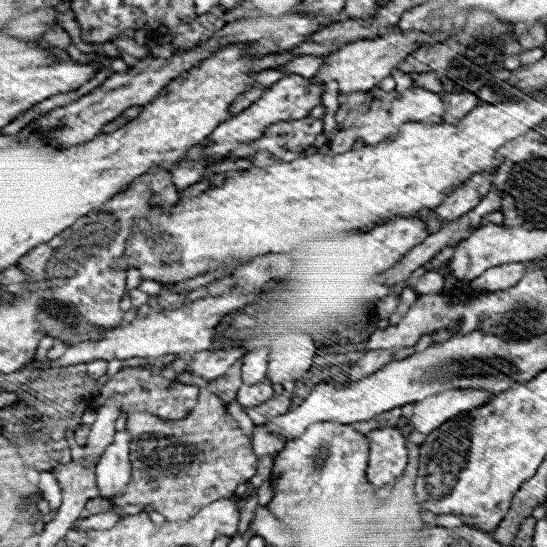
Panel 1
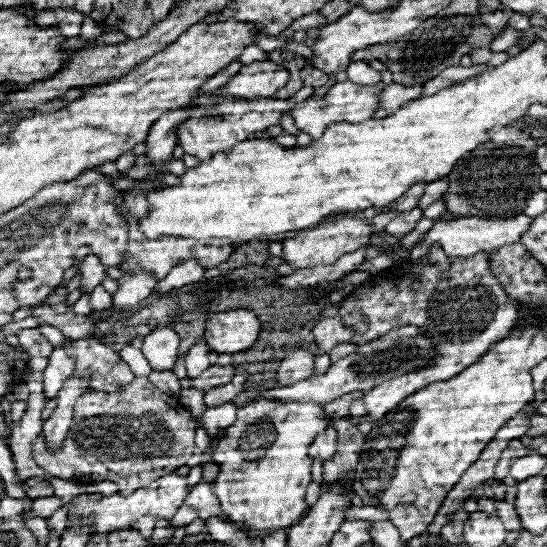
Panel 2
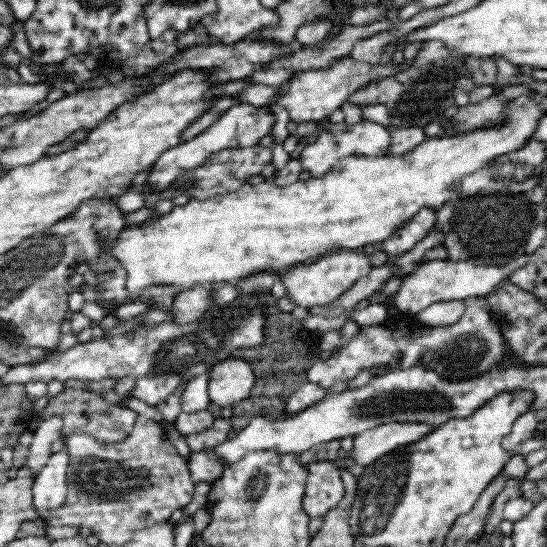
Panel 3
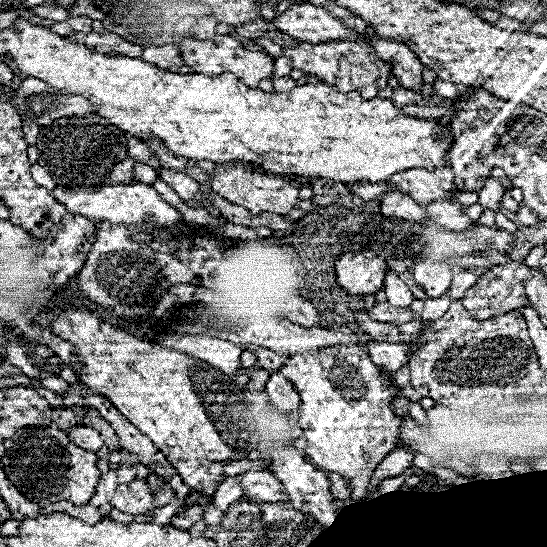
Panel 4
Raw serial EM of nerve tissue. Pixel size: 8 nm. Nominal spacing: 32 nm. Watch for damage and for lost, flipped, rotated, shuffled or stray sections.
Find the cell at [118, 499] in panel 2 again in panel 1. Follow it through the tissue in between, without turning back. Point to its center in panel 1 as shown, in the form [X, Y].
[135, 542]

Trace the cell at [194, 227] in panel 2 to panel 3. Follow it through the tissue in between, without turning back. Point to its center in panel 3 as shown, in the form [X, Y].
[362, 201]

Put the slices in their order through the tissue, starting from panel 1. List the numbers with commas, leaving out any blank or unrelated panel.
1, 3, 4, 2

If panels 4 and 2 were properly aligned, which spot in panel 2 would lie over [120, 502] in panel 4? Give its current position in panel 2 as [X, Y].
[498, 534]

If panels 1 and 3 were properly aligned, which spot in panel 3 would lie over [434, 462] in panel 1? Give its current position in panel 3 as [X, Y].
[370, 495]

